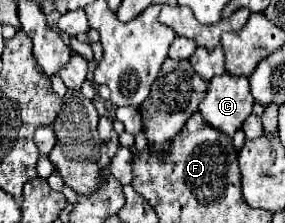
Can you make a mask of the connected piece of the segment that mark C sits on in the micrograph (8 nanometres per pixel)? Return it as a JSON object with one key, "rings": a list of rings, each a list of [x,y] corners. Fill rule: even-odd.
{"rings":[[[224,72],[224,76],[216,76],[216,80],[208,84],[206,98],[200,102],[198,110],[214,130],[232,138],[250,116],[252,106],[254,100],[248,78],[230,78]]]}

